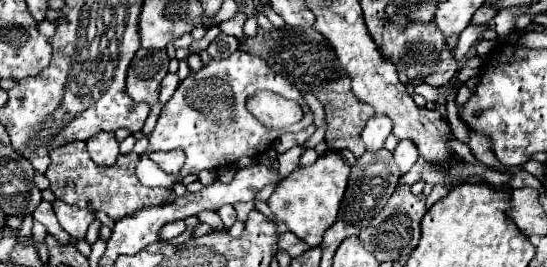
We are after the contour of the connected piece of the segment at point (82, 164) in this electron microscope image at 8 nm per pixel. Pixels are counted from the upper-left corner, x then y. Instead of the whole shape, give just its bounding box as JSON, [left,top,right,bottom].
[46,141,172,221]

